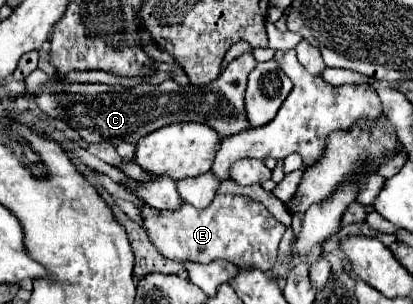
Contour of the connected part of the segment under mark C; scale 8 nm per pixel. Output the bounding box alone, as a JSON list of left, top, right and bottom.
[25,53,257,143]

